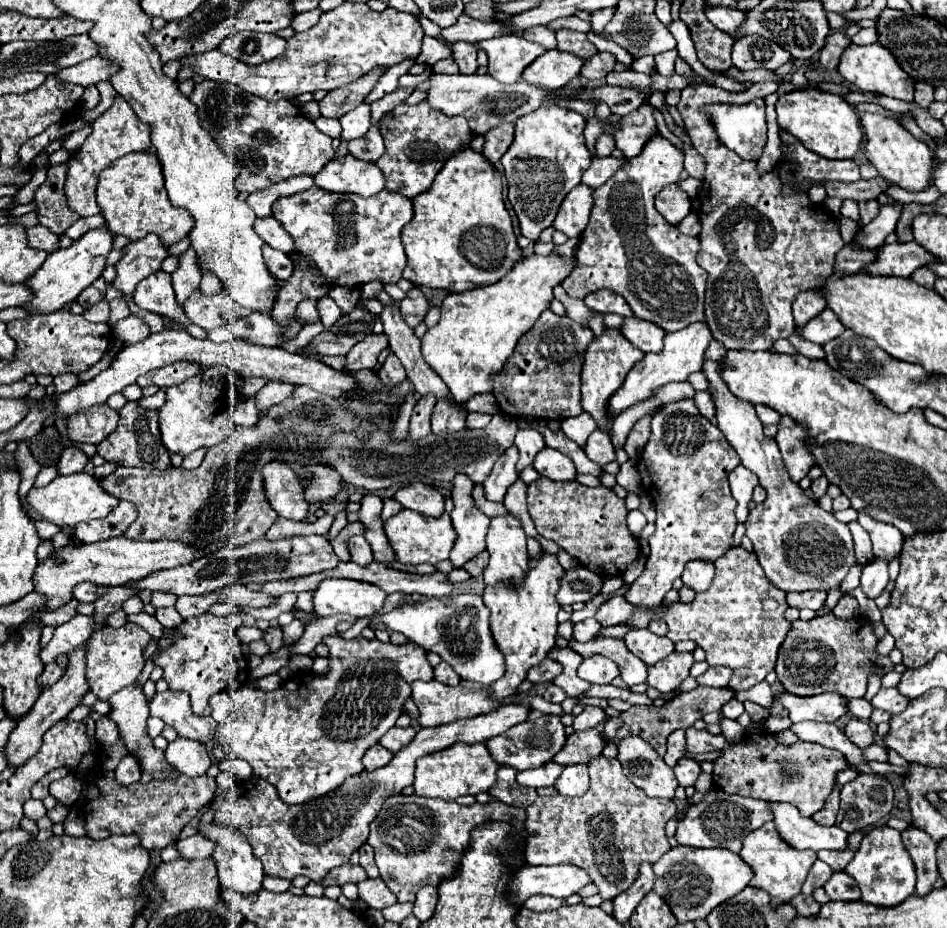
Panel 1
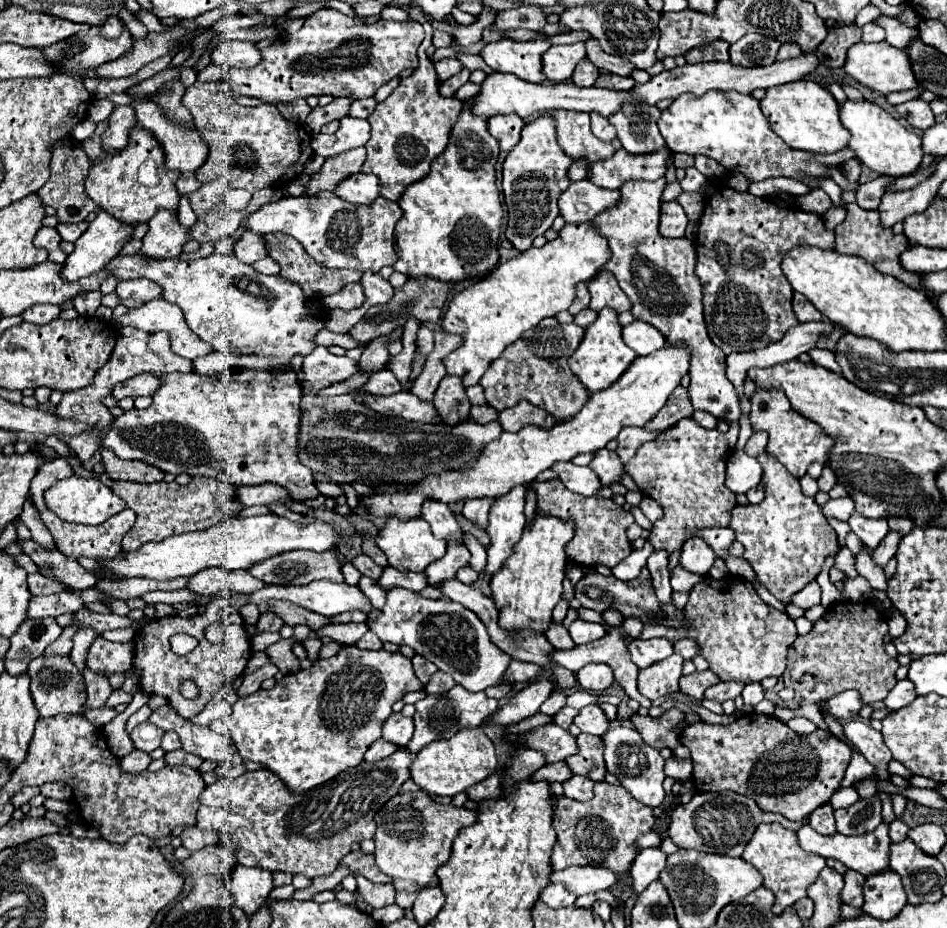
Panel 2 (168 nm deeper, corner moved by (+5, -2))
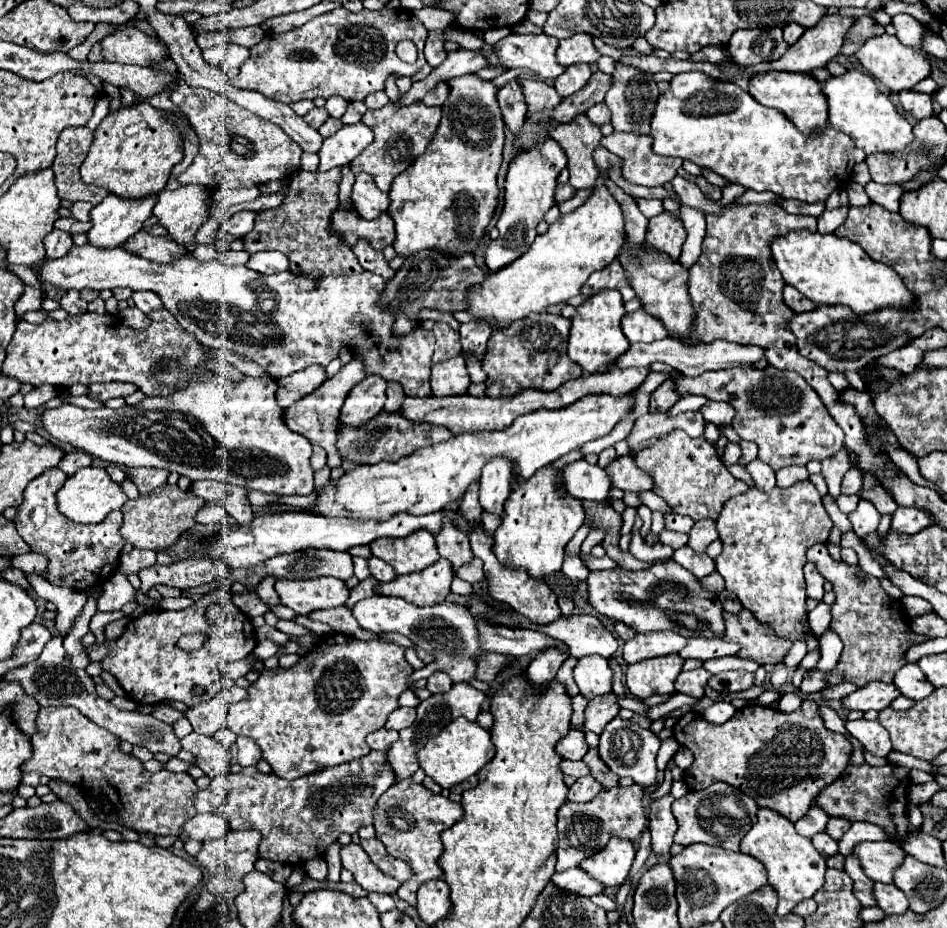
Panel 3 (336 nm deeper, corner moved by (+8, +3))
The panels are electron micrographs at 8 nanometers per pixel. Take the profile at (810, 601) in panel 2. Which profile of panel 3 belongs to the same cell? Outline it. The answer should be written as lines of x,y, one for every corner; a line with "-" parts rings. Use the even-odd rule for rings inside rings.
806,563
804,575
806,575
806,593
808,593
808,597
820,601
824,597
824,589
822,589
824,577
816,571
816,567
812,563

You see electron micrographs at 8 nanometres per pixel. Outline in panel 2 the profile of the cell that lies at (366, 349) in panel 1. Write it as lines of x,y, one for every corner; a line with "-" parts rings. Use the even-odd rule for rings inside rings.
317,346
303,360
303,376
301,376
301,392
317,394
319,390
343,382
345,378
355,374
355,360
347,356
333,356
325,346

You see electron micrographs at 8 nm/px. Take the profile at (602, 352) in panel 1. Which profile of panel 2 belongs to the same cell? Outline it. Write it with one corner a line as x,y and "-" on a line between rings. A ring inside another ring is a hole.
603,308
597,314
597,320
587,326
585,336
579,344
579,348
569,358
569,368
579,376
579,380
585,384
587,392
597,392
603,388
609,388
637,358
637,354
623,342
621,336
621,324
613,308

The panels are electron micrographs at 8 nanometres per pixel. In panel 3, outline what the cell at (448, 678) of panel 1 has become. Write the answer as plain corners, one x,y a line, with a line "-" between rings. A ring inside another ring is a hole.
436,671
434,675
428,677
426,689
428,689
430,693
446,693
450,687
452,687
452,679
450,679
444,671

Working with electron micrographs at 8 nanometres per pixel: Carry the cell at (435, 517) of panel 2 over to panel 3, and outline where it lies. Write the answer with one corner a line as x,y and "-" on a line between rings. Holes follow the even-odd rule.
444,521
444,529
440,529
440,533
436,533
436,545
438,545
440,557
448,559
454,569
468,563
474,557
468,535
460,533
460,529
456,529
456,525
452,525
452,521

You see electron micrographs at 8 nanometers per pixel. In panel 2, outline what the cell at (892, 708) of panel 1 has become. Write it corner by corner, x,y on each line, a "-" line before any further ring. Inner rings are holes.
903,678
899,680
899,684
895,684
895,688
885,698
885,706
891,710
899,710
903,706
909,706
915,698
917,698
917,692
915,692
913,682
909,678

